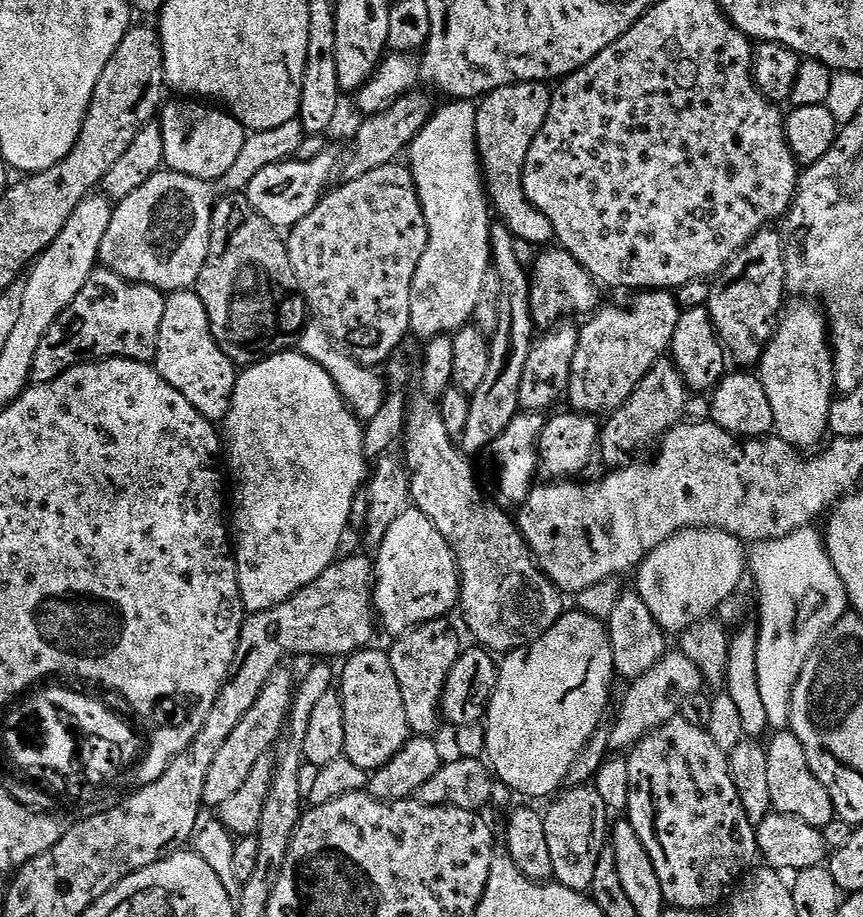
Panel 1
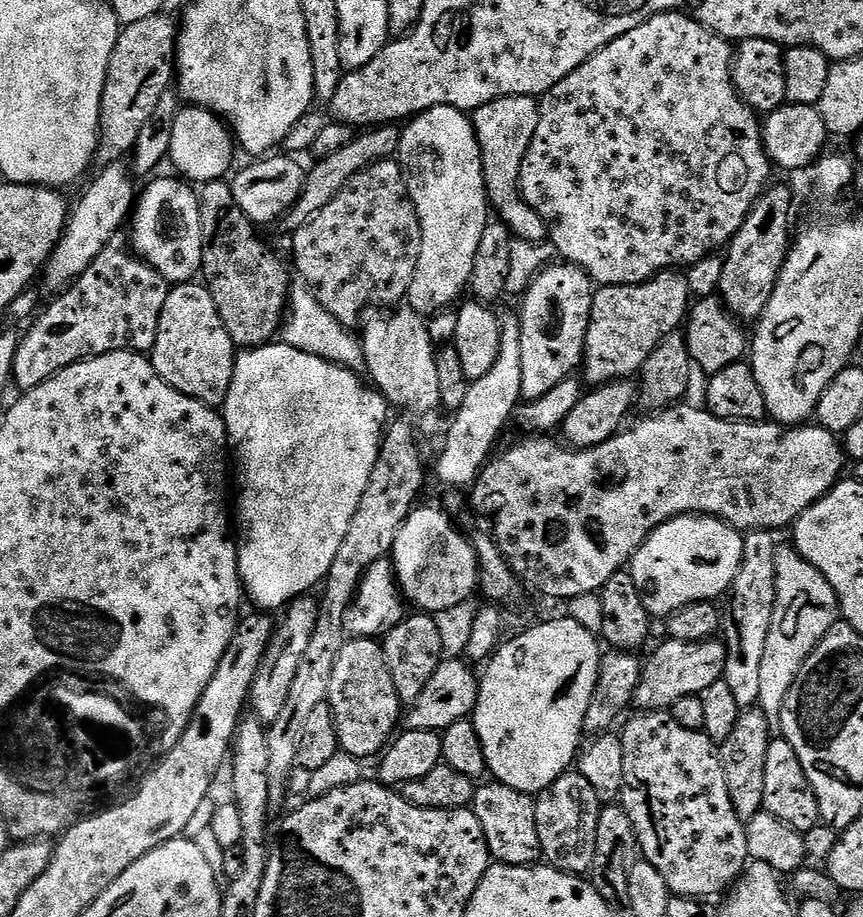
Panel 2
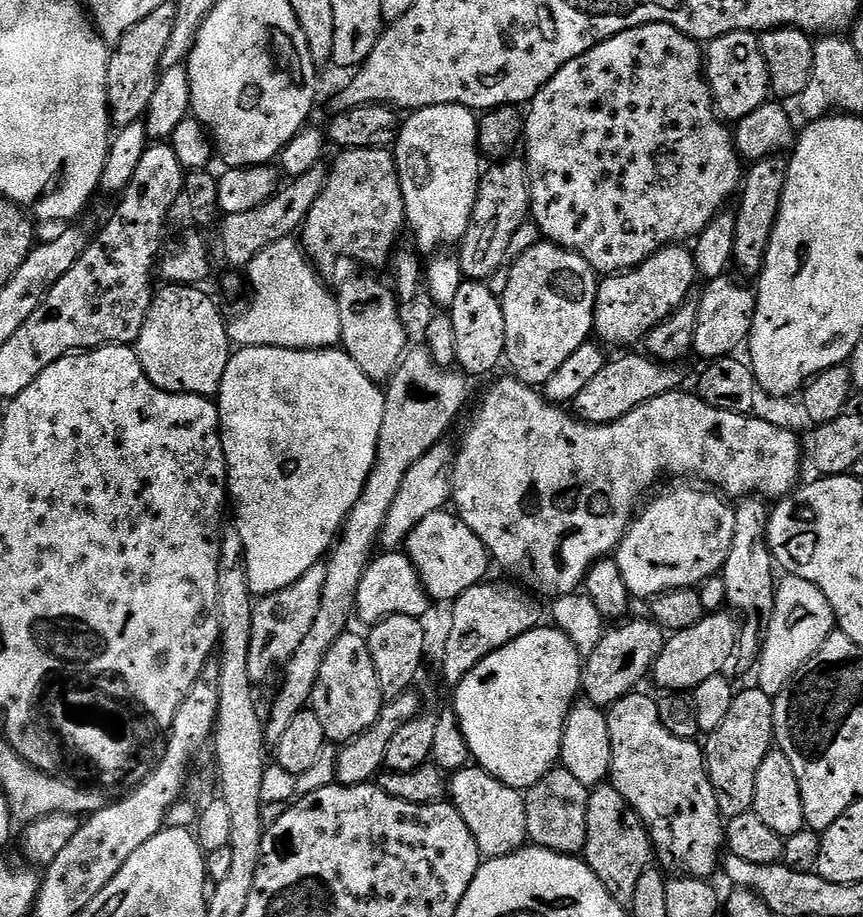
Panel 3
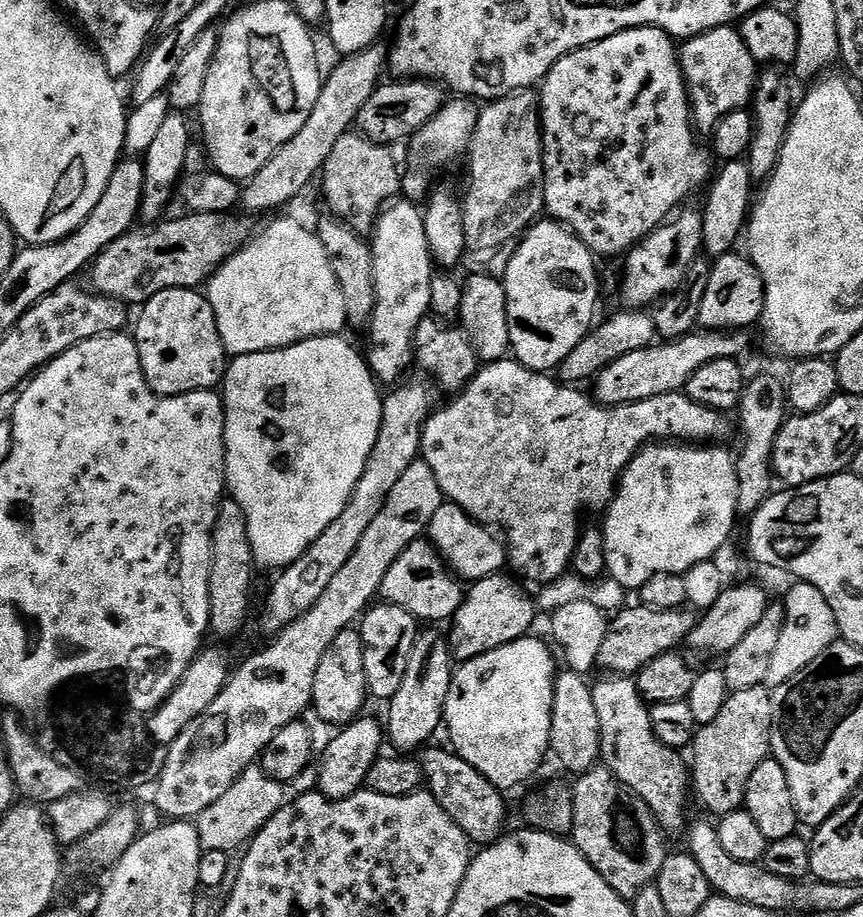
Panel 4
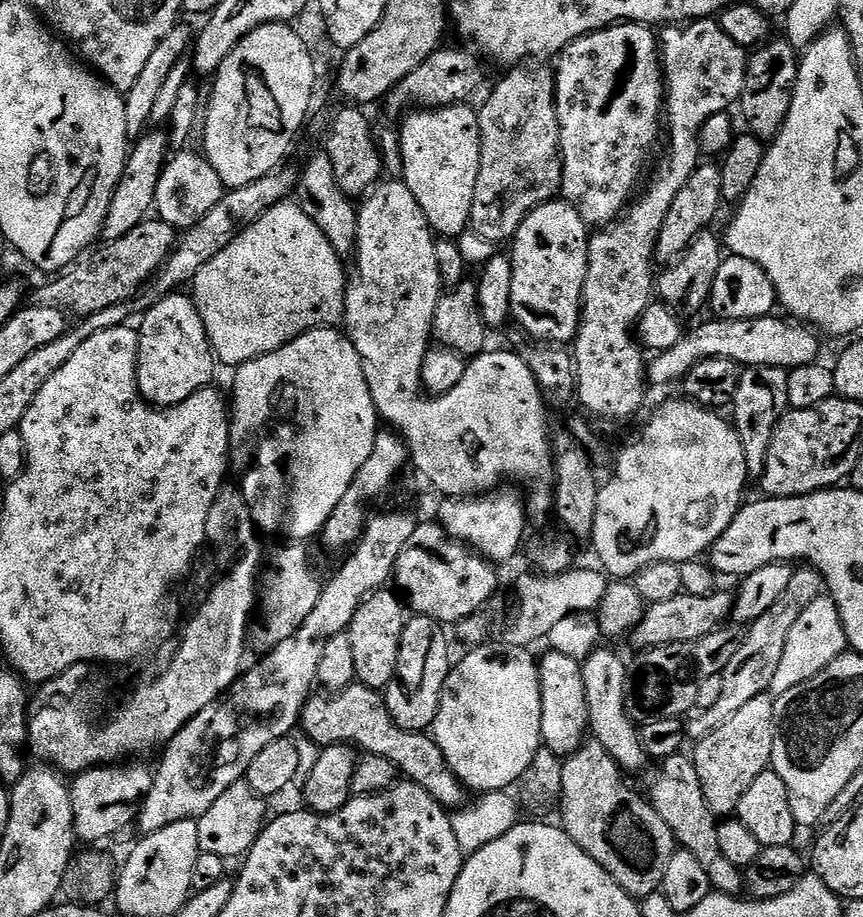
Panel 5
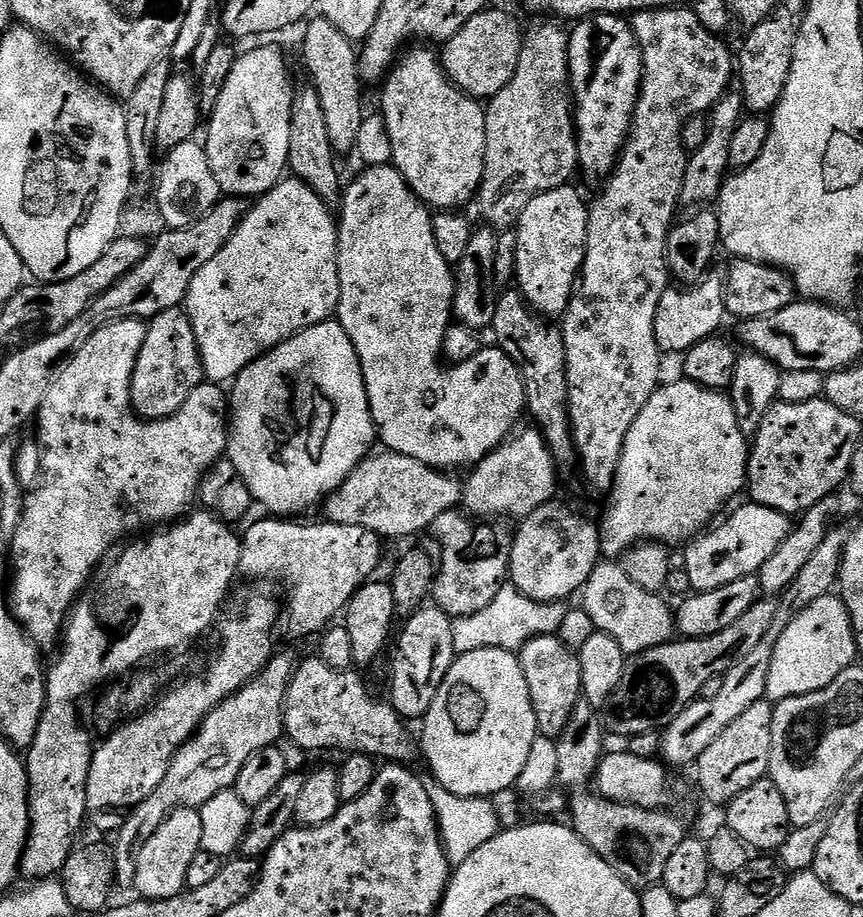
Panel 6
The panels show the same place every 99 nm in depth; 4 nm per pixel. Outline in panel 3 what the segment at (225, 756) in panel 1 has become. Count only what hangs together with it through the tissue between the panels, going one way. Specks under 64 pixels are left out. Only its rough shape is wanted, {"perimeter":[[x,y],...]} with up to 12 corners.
{"perimeter":[[328,569],[252,605],[248,669],[268,680],[310,634]]}

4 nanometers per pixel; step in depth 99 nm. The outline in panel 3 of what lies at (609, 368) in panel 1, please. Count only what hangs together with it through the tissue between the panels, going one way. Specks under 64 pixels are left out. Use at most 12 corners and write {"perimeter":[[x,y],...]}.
{"perimeter":[[688,246],[663,248],[596,289],[595,335],[641,343],[697,280]]}

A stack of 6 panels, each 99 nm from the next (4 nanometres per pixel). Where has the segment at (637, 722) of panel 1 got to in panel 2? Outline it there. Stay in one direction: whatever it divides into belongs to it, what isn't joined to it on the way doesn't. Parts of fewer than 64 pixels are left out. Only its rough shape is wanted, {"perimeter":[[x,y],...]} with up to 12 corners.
{"perimeter":[[665,639],[643,661],[634,701],[675,709],[724,678],[719,639]]}

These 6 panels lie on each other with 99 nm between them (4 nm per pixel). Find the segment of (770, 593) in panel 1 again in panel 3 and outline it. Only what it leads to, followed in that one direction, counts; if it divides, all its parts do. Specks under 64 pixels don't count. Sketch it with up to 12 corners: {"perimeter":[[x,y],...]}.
{"perimeter":[[785,575],[756,686],[780,695],[836,630],[827,596]]}

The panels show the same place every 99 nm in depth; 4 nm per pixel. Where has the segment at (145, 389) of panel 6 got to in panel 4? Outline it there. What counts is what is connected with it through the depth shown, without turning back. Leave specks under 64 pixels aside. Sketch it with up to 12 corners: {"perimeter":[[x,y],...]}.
{"perimeter":[[167,288],[134,339],[160,396],[212,390],[226,353],[207,295]]}

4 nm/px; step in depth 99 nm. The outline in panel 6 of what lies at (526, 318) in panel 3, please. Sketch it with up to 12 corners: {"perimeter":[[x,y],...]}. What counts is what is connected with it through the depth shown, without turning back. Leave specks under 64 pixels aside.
{"perimeter":[[546,190],[516,223],[515,283],[563,317],[584,267],[589,205]]}

